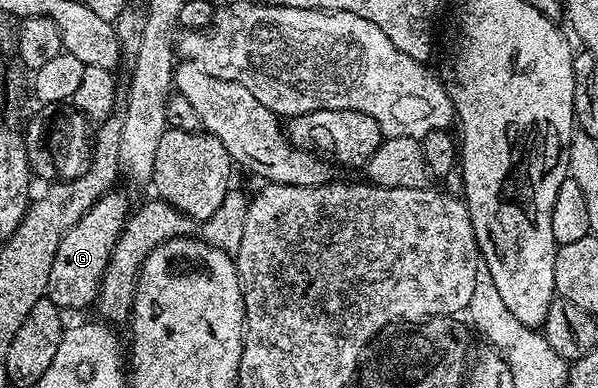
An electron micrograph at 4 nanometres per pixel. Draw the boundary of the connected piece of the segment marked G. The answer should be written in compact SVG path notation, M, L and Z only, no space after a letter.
M112 190L90 208L75 223L61 240L57 248L57 258L53 260L53 270L49 270L49 286L46 299L51 300L60 310L67 308L87 308L99 299L99 287L103 284L103 275L111 261L111 251L115 249L117 238L123 232L129 216L127 200Z

